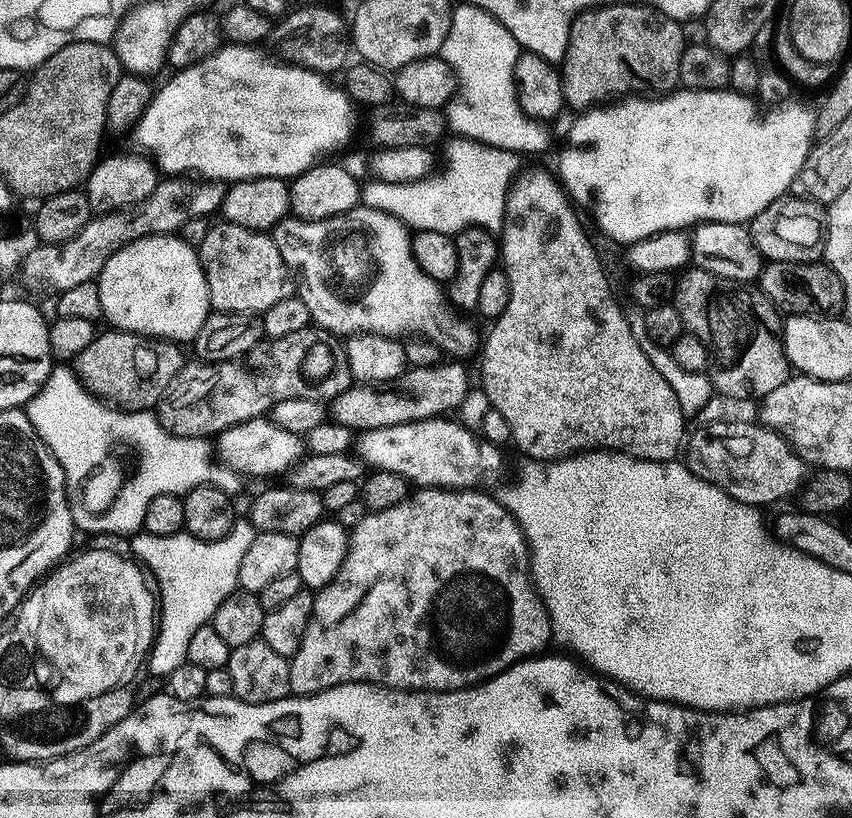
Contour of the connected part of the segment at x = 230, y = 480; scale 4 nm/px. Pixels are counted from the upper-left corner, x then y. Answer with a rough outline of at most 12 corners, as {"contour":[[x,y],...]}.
{"contour":[[53,367],[26,411],[79,531],[128,538],[158,494],[241,477]]}

